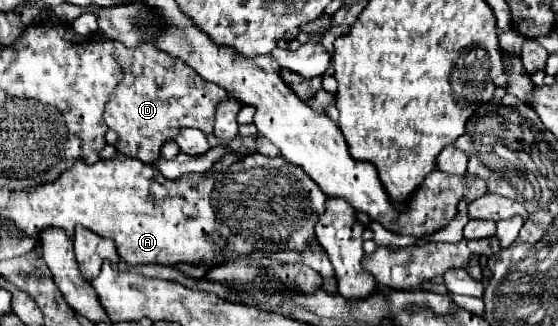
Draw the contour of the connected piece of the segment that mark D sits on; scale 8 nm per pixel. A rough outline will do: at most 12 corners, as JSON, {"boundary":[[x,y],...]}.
{"boundary":[[116,41],[104,121],[144,163],[188,125],[212,133],[224,89],[150,43]]}

